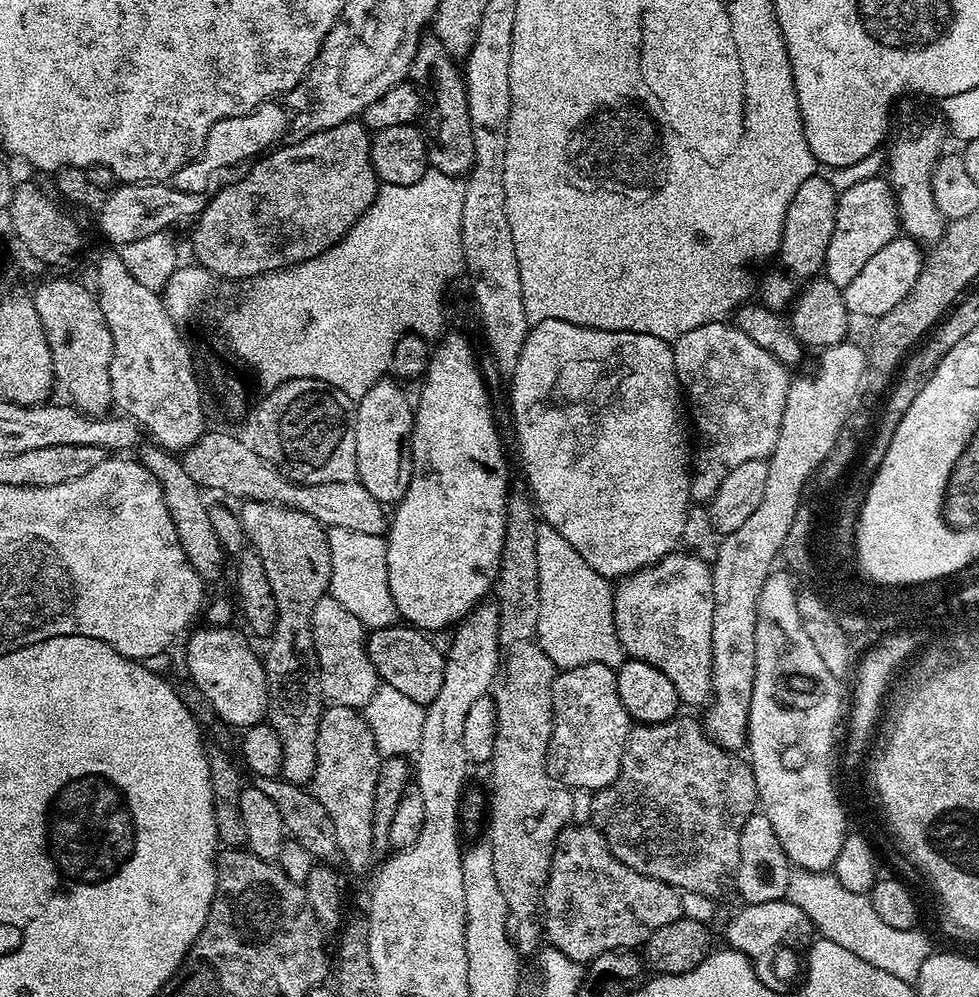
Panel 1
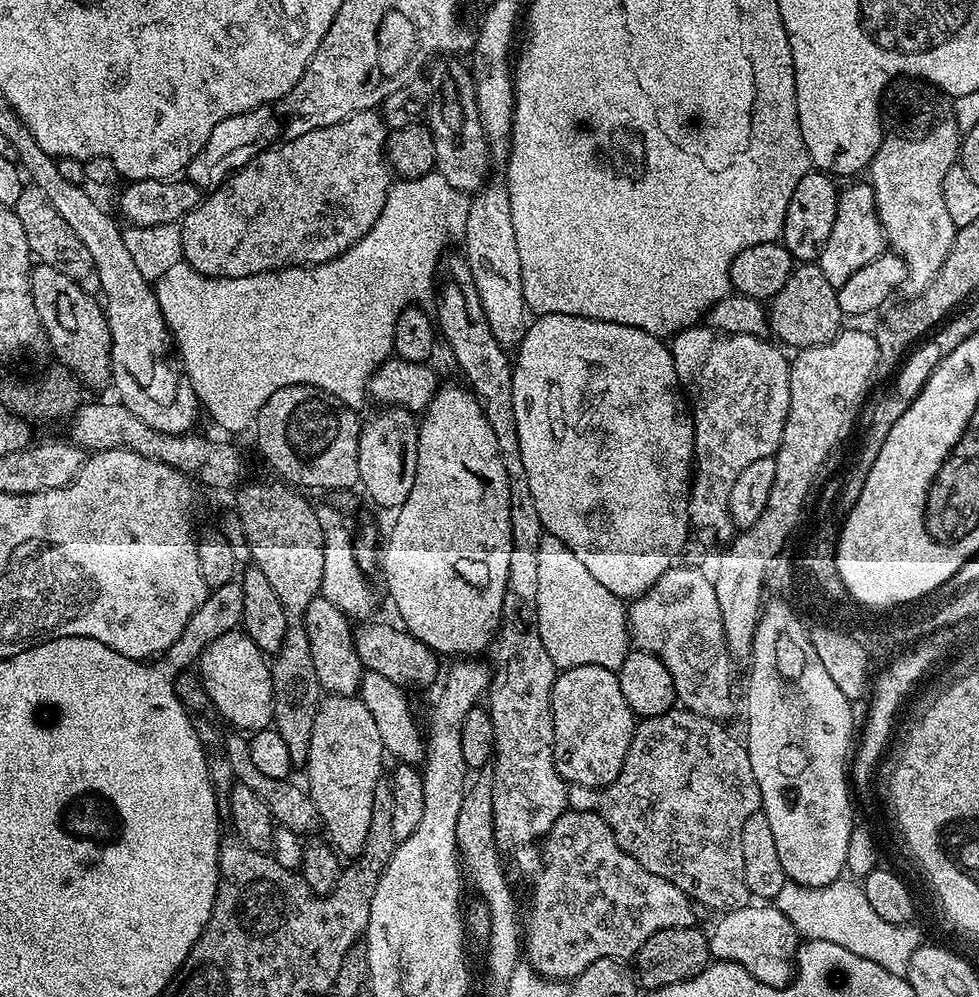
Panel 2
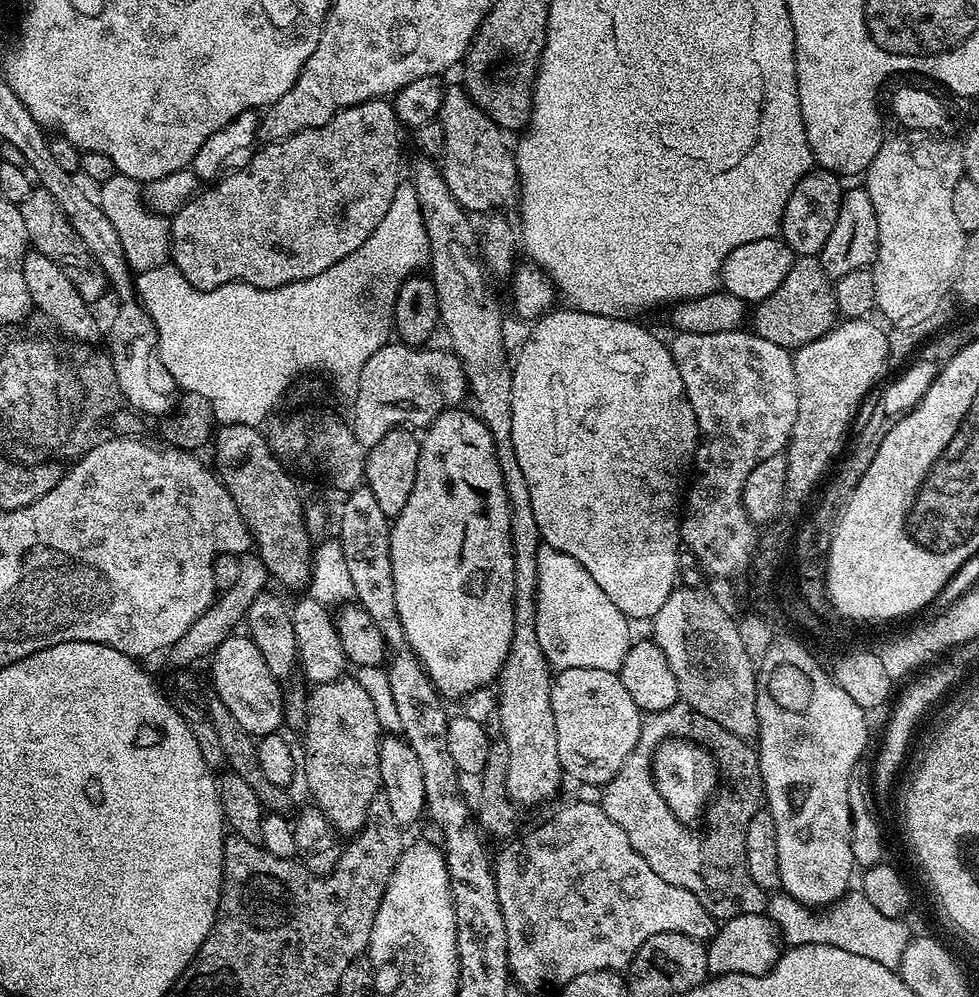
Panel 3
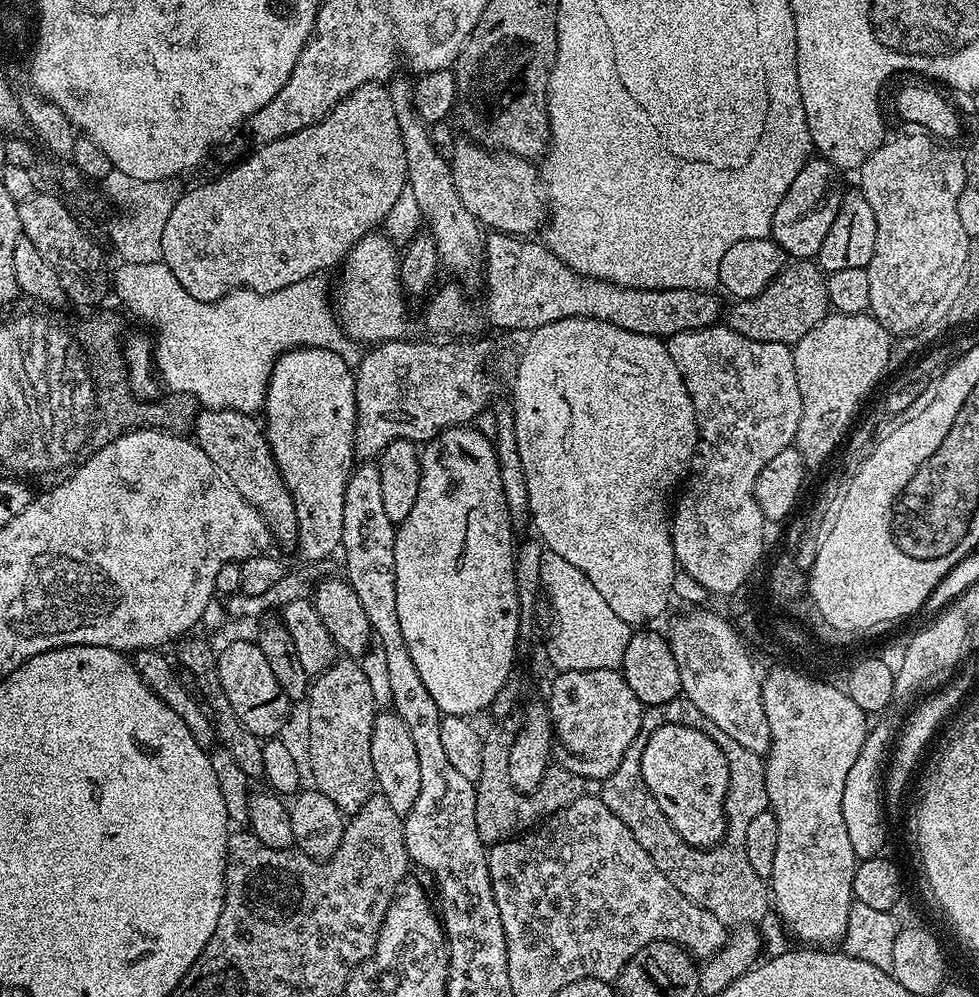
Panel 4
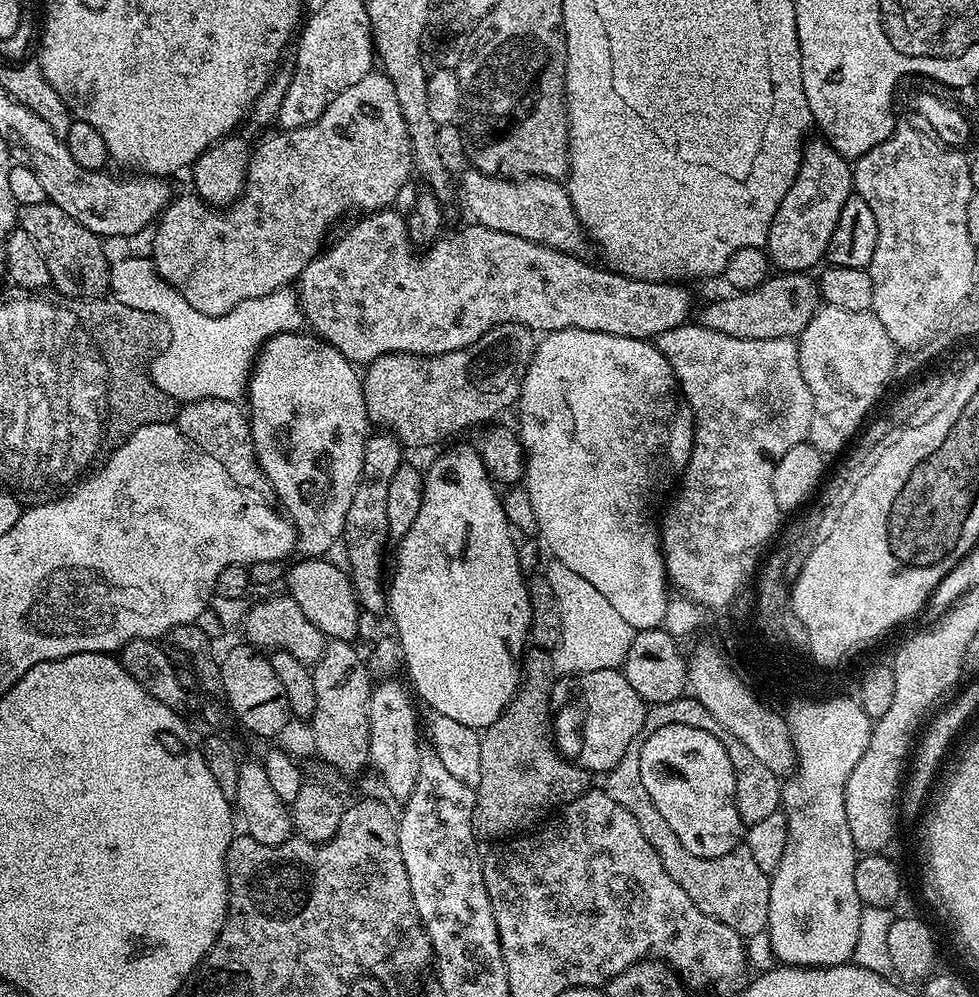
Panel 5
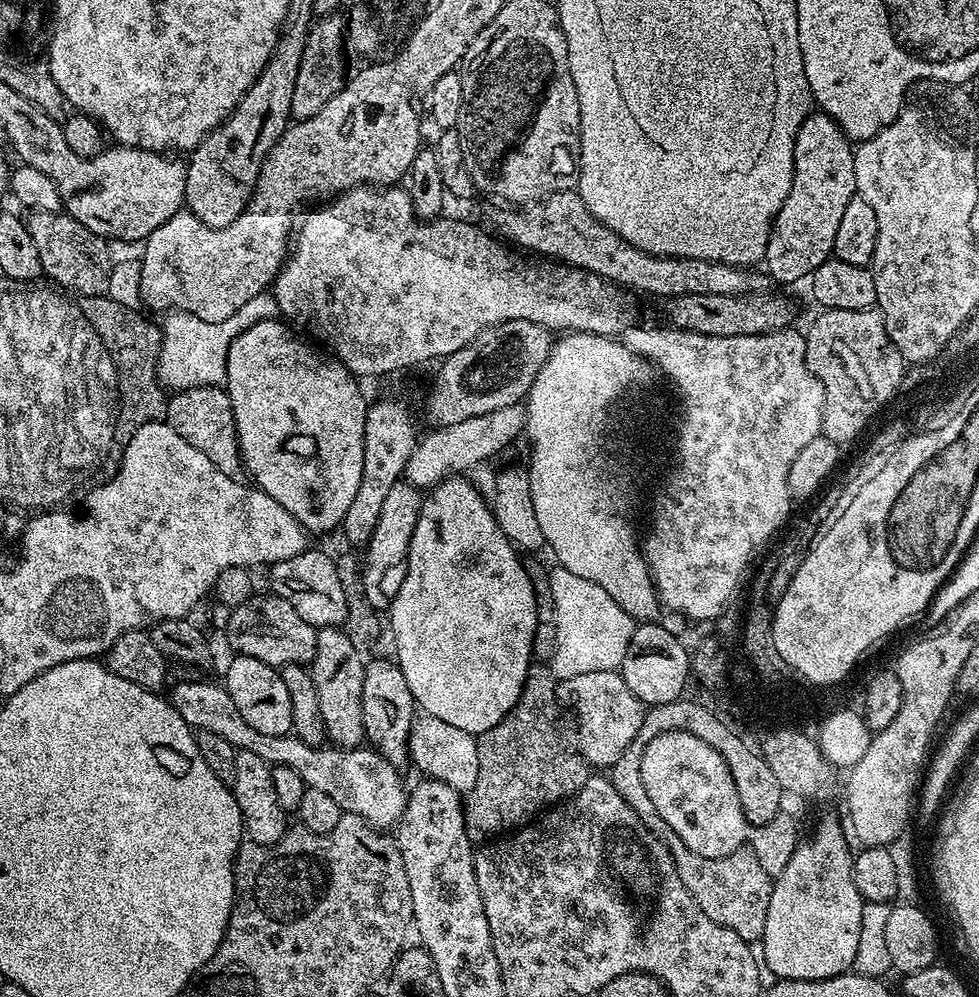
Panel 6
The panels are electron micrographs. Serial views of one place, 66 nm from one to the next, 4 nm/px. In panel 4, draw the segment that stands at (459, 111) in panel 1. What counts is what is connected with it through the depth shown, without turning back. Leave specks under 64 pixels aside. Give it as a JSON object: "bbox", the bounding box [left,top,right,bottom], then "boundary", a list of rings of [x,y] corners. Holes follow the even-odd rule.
{"bbox":[450,142,546,238],"boundary":[[[462,142],[455,145],[450,163],[458,198],[462,198],[466,210],[470,210],[485,229],[521,238],[539,233],[546,220],[546,196],[537,169],[536,172],[532,169],[533,161],[484,148]]]}

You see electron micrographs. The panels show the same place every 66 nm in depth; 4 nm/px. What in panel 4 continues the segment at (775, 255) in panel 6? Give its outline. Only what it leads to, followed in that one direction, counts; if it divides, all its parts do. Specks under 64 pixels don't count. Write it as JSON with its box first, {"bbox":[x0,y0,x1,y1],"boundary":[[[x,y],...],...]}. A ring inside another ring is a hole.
{"bbox":[771,158,842,260],"boundary":[[[809,158],[798,170],[798,178],[790,185],[790,190],[778,205],[774,213],[771,238],[789,257],[796,260],[812,260],[819,257],[822,242],[826,242],[826,234],[830,234],[830,226],[834,218],[838,218],[842,188],[836,185],[837,169],[823,158]]]}

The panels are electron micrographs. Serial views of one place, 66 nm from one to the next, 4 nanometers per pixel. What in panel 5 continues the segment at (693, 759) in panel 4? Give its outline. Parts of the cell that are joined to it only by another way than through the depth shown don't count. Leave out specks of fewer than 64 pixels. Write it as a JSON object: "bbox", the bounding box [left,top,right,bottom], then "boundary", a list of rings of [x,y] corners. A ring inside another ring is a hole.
{"bbox":[639,724,746,858],"boundary":[[[664,724],[643,739],[639,769],[658,814],[669,823],[688,853],[716,858],[741,845],[746,825],[737,810],[736,771],[720,739],[692,724]]]}

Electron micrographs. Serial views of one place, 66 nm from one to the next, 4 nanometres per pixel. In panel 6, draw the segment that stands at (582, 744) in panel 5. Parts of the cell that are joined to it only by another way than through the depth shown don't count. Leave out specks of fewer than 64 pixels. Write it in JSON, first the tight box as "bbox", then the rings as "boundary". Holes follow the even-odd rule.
{"bbox":[556,671,646,770],"boundary":[[[619,671],[614,672],[595,672],[594,674],[578,674],[569,680],[559,681],[556,689],[561,705],[566,706],[576,715],[576,740],[578,751],[589,765],[596,764],[600,770],[611,769],[614,762],[618,762],[618,758],[622,758],[626,746],[630,746],[630,742],[634,742],[634,734],[638,734],[638,729],[644,721],[646,705],[632,693],[630,686],[626,686],[626,682],[621,678]]]}

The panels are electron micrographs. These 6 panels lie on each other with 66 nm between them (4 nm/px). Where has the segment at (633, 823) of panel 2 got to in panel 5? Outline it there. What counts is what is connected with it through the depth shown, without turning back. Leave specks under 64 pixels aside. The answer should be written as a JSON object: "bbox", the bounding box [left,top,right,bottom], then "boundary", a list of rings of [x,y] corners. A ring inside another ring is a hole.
{"bbox":[603,694,781,938],"boundary":[[[685,694],[679,696],[674,702],[662,702],[661,704],[651,705],[644,719],[640,736],[648,737],[652,732],[658,730],[659,727],[670,723],[692,724],[694,727],[700,727],[702,730],[709,731],[715,738],[721,740],[722,746],[729,752],[730,760],[736,771],[737,810],[740,811],[740,816],[745,825],[762,822],[762,818],[781,811],[781,777],[775,776],[770,770],[770,766],[766,766],[766,762],[761,762],[753,752],[746,750],[746,746],[742,746],[742,742],[738,742],[738,738],[734,738],[734,734],[730,734],[730,730],[726,730],[722,726],[722,722],[718,722],[718,718],[714,718],[714,714],[710,714],[710,710],[706,710],[706,706],[702,706],[702,702],[698,702],[691,695]],[[641,741],[630,742],[626,754],[622,754],[620,761],[603,777],[603,791],[618,802],[618,806],[630,810],[634,814],[634,822],[646,834],[646,842],[658,850],[658,858],[662,858],[662,866],[666,866],[666,874],[690,894],[690,898],[710,918],[730,926],[739,936],[751,938],[765,931],[768,926],[768,907],[770,906],[770,886],[772,885],[769,873],[758,870],[758,862],[750,858],[750,850],[746,846],[739,846],[722,857],[700,858],[695,857],[683,848],[677,834],[670,830],[670,825],[663,821],[662,815],[654,802],[650,800],[646,787],[642,784],[642,773],[639,769]]]}

